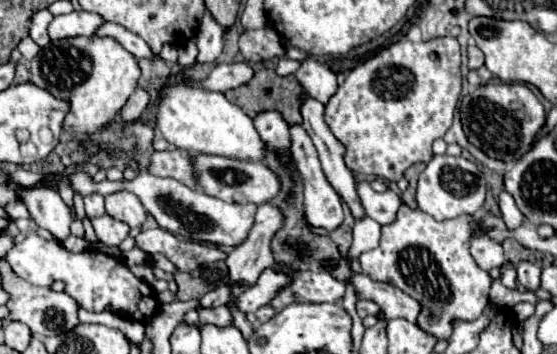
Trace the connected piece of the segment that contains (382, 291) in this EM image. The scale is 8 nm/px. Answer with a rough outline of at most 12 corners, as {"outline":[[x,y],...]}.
{"outline":[[353,272],[359,298],[377,302],[385,318],[417,324],[421,304],[403,290]]}

